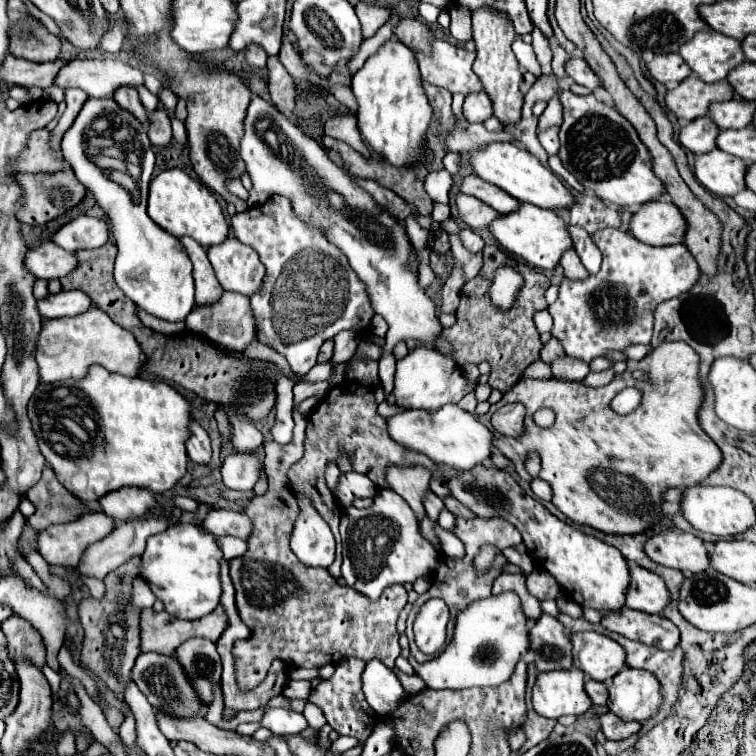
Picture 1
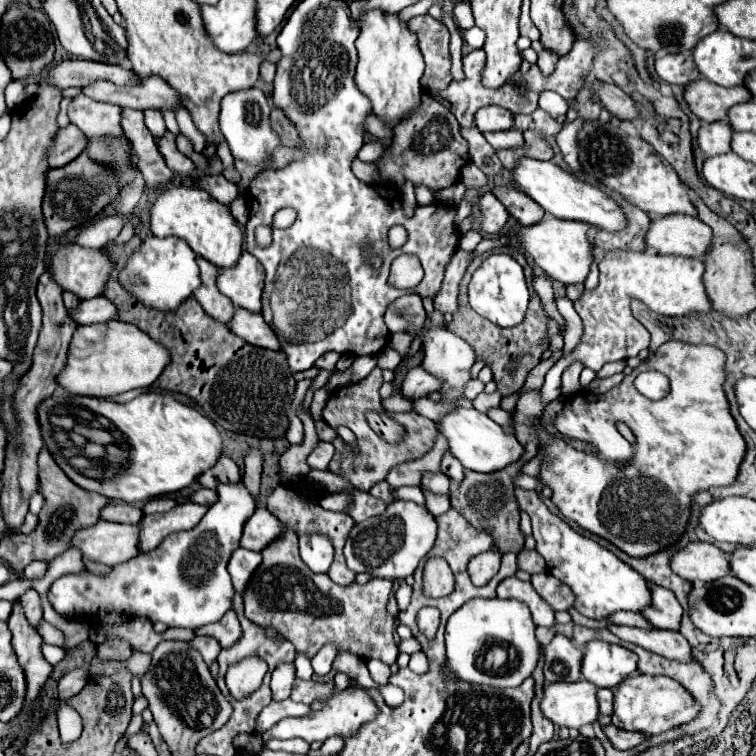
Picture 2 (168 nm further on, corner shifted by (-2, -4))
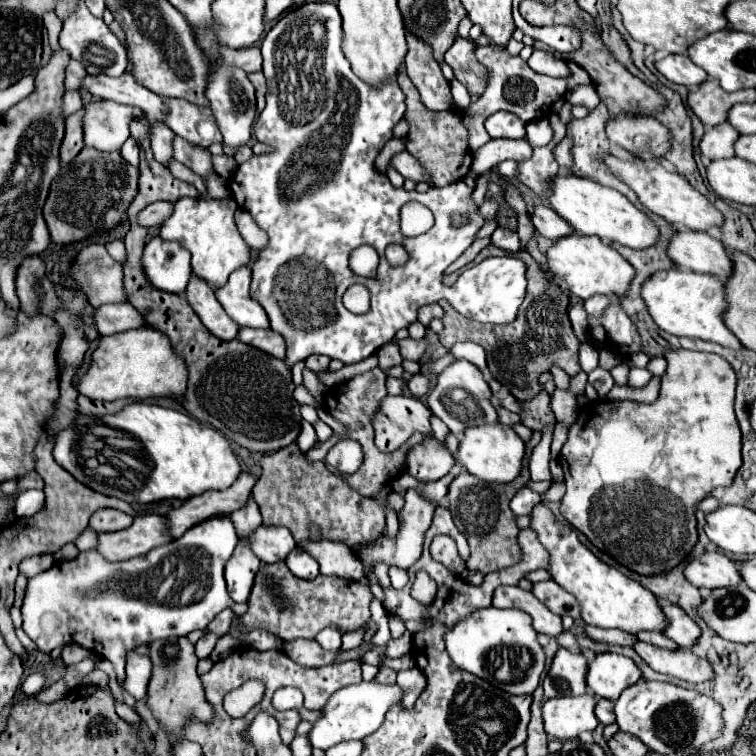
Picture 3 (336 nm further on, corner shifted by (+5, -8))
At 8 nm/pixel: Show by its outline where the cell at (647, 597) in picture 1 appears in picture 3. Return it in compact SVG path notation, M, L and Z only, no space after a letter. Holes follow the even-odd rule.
M663 600L661 606L669 620L669 628L665 630L665 636L675 640L681 648L691 648L693 644L697 644L701 636L701 628L679 606L669 604L667 600Z

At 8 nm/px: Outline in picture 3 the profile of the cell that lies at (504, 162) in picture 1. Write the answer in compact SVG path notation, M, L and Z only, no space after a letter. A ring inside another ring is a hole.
M557 176L553 178L547 202L561 218L565 218L575 228L577 234L597 236L601 240L617 242L633 250L645 250L649 246L655 246L659 238L657 224L645 212L635 208L621 192L605 188L593 180L577 176Z

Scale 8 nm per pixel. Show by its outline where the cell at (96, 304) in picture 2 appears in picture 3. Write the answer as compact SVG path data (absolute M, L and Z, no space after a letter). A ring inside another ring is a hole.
M123 302L123 304L101 306L95 314L95 324L101 336L111 336L133 328L143 328L145 320L129 302Z

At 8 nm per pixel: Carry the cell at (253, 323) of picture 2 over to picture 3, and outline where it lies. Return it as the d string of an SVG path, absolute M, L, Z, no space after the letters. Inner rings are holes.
M241 328L239 330L239 336L237 336L241 342L245 344L251 344L275 358L285 358L285 340L281 334L273 332L273 330L261 330L261 328Z

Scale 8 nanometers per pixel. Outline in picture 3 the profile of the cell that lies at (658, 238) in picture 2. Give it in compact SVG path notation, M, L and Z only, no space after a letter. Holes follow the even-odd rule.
M675 232L675 236L669 242L667 254L675 264L693 272L713 274L721 282L727 282L733 272L733 260L727 254L725 246L707 232Z

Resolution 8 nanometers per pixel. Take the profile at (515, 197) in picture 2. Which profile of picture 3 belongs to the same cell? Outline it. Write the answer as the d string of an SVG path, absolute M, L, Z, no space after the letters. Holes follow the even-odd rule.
M535 206L535 212L531 214L531 222L541 236L553 242L569 234L575 234L575 230L561 216L557 216L557 212L553 212L553 208L549 206Z

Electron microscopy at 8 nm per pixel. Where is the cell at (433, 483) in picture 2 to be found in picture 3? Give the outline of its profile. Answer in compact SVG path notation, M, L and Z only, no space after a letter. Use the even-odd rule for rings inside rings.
M433 434L415 444L407 454L407 472L421 480L431 482L443 478L455 464L455 458L447 450L445 442L439 442Z

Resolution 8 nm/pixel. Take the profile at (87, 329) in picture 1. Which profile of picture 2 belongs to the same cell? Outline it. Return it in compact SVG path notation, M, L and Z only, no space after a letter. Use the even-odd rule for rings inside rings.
M108 320L102 324L78 326L70 348L64 370L56 376L56 382L70 394L110 398L134 388L148 388L168 364L168 352L164 346L150 340L140 328L120 322Z

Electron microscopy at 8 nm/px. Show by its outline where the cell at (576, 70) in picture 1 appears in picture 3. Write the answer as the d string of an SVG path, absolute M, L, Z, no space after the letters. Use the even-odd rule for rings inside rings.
M617 116L607 122L607 138L641 160L663 158L671 148L671 132L659 120L645 116Z

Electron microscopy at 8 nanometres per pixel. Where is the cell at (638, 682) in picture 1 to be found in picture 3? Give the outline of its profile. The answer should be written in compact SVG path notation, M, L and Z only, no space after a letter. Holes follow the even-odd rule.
M643 678L621 694L621 698L615 702L615 714L623 732L641 738L643 744L659 754L677 752L679 748L689 746L691 738L693 746L703 746L719 738L723 730L721 706L713 698L703 696L697 690L687 690L667 682L647 682Z

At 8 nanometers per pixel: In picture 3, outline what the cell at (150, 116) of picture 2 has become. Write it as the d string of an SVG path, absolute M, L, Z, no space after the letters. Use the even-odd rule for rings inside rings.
M151 124L151 132L153 132L153 154L155 160L161 164L169 164L173 160L173 138L175 132L171 132L165 124Z

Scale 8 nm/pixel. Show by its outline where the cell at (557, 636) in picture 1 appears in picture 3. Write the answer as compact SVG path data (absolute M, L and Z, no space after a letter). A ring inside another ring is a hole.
M559 648L549 674L543 682L545 698L581 696L587 692L587 658L583 654Z

